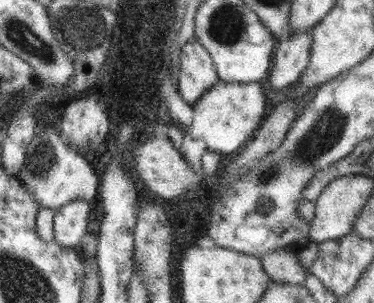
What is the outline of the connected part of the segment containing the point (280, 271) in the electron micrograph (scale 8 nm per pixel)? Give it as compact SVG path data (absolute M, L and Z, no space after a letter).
M286 247L278 248L260 258L271 281L281 284L304 285L305 269L299 259Z

